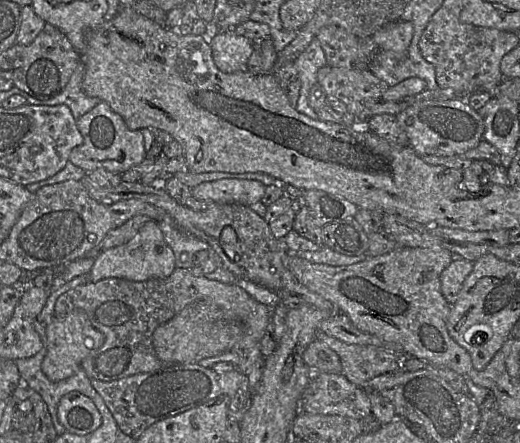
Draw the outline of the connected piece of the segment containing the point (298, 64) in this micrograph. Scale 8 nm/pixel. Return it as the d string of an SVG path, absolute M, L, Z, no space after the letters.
M315 37L310 44L293 61L301 82L295 109L312 119L318 119L314 109L309 105L308 97L312 86L317 83L318 70L327 65L324 50Z

